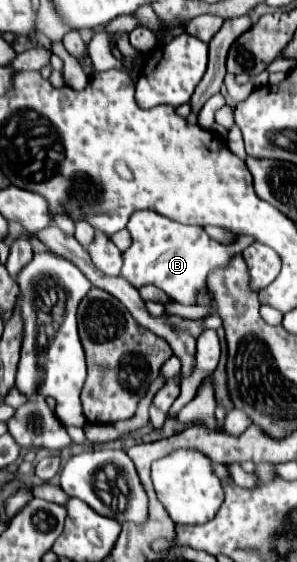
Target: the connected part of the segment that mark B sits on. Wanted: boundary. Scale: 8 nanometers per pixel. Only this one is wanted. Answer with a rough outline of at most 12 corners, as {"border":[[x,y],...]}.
{"border":[[134,211],[122,277],[196,303],[238,245]]}

